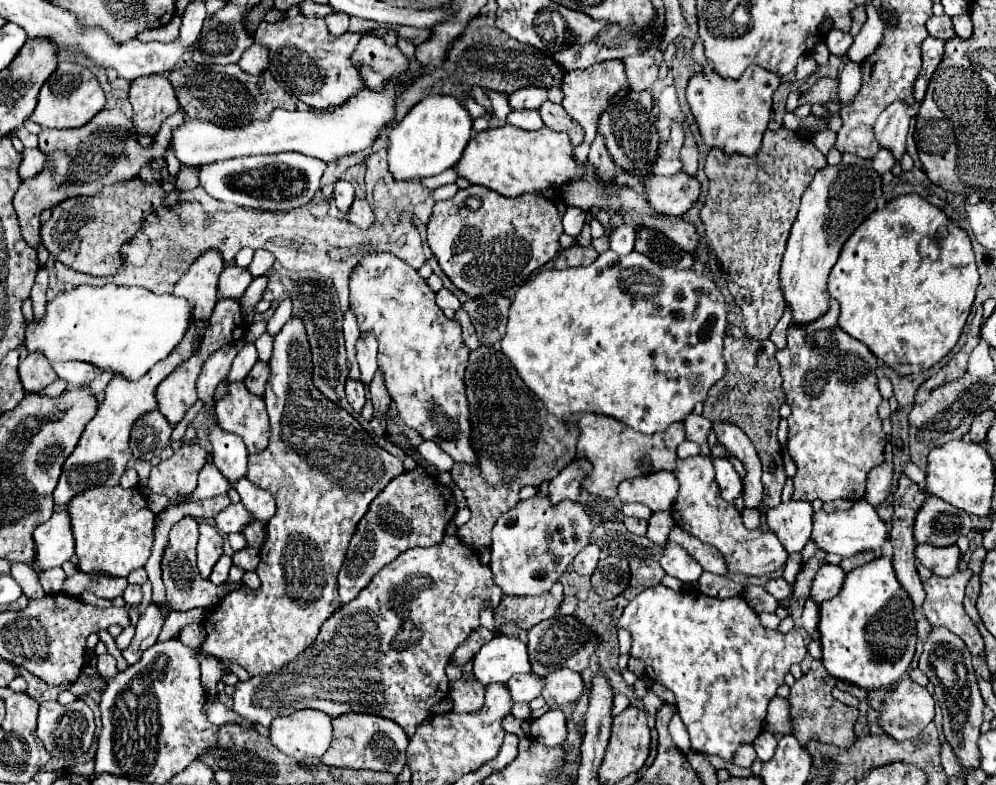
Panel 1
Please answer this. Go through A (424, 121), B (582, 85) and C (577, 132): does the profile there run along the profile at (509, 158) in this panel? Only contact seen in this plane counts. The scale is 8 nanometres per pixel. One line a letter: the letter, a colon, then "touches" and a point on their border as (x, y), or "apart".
A: touches (463, 150)
B: touches (574, 158)
C: touches (562, 131)

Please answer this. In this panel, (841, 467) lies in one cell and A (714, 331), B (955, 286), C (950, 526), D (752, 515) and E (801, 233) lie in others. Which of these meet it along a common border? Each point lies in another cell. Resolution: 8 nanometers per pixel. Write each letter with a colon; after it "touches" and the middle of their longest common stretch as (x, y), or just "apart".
A: apart
B: touches (847, 332)
C: apart
D: apart
E: touches (817, 317)

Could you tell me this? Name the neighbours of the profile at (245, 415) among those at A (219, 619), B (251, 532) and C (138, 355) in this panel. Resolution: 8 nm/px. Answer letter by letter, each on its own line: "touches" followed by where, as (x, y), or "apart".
A: touches (268, 427)
B: apart
C: apart

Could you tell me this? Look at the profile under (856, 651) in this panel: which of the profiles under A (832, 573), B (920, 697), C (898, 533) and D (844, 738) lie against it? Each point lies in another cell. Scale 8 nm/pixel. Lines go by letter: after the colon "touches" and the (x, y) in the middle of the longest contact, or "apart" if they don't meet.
A: touches (838, 592)
B: touches (896, 683)
C: touches (902, 585)
D: touches (827, 671)

